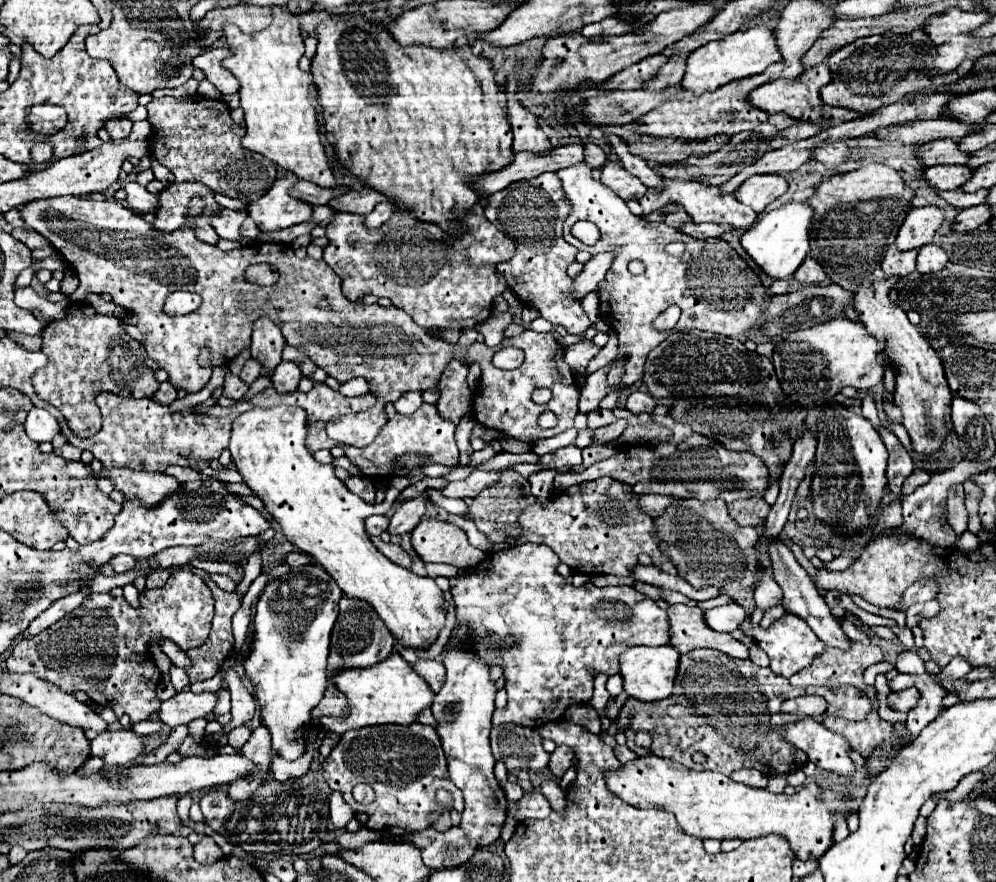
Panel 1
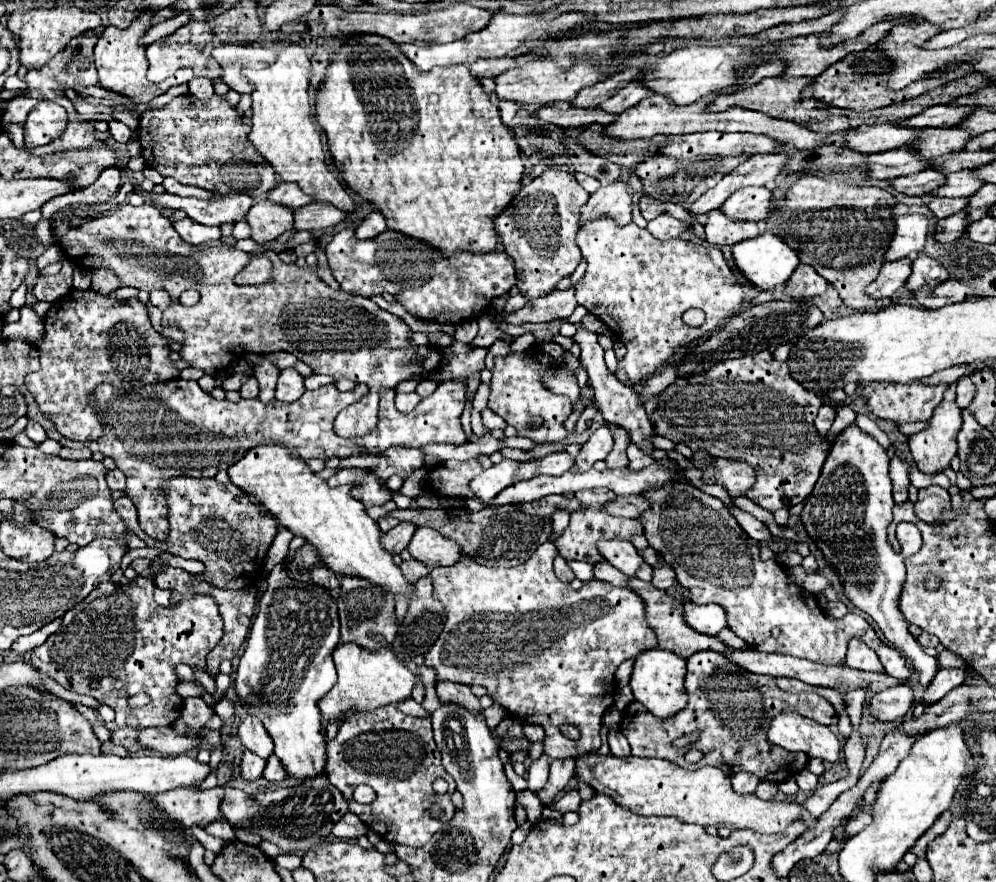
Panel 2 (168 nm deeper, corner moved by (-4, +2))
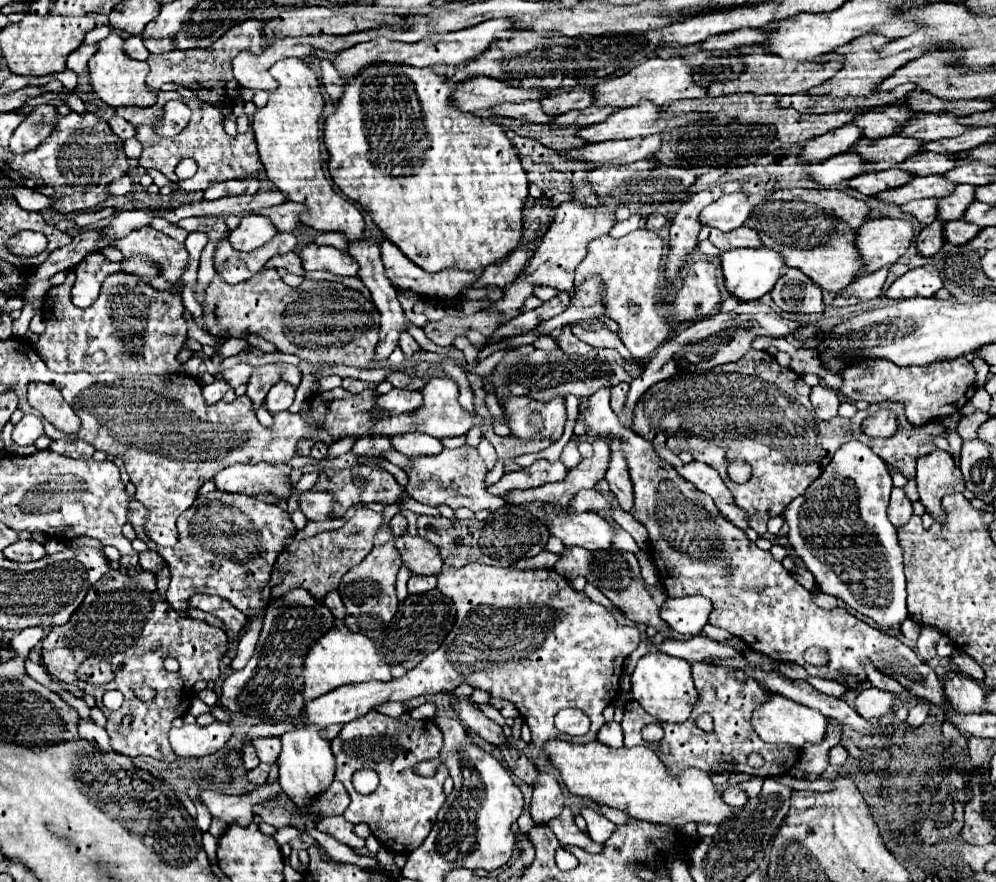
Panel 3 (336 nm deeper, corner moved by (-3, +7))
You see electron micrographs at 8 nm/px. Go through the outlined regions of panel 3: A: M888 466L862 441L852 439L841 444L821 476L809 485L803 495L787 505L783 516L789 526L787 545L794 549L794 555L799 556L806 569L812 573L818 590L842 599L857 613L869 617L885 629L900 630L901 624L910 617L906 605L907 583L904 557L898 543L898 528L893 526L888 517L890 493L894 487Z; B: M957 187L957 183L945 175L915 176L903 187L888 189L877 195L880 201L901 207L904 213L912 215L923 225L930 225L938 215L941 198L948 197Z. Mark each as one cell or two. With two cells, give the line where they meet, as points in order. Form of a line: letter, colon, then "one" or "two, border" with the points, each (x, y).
A: one
B: two, border (937, 200), (934, 197), (918, 198), (899, 205)

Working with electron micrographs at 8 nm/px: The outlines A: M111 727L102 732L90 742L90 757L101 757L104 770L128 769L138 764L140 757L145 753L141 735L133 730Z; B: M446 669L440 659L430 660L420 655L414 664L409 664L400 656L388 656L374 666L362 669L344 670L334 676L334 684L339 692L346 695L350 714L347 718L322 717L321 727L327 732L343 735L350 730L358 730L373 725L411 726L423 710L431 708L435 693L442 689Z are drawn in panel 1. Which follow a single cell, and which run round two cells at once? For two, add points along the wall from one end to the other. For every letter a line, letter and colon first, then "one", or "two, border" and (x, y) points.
A: one
B: two, border (411, 665), (423, 679), (435, 692)

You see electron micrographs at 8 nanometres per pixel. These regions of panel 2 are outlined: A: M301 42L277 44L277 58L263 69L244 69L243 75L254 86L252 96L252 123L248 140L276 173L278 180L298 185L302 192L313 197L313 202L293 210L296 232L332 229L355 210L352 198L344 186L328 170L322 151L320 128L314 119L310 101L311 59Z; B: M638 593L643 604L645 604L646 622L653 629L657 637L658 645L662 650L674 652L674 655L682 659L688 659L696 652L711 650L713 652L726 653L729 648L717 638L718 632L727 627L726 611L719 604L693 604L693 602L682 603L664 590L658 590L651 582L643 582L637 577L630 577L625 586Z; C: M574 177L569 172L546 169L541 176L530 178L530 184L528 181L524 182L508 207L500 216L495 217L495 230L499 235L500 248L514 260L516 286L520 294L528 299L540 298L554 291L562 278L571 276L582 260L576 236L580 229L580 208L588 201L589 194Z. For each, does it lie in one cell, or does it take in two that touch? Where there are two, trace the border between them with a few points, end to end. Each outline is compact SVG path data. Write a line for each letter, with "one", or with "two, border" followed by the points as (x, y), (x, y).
A: two, border (313, 201), (327, 201), (347, 215)
B: two, border (683, 604), (682, 615), (692, 628), (710, 635), (716, 635)
C: one

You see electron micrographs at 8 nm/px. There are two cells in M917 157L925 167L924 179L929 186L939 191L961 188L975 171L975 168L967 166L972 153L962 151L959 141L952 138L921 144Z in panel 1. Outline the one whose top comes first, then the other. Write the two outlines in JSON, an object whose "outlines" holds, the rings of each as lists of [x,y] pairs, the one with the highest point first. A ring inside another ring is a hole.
{"outlines":[[[[942,138],[940,141],[921,144],[917,150],[917,157],[924,167],[940,164],[967,165],[972,158],[972,153],[962,151],[959,147],[959,141],[954,141],[952,138]]],[[[940,164],[925,167],[924,179],[929,186],[939,191],[950,191],[961,188],[964,183],[970,180],[975,168],[966,164]]]]}

